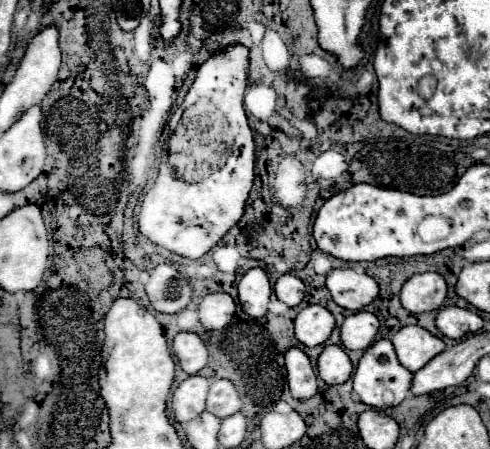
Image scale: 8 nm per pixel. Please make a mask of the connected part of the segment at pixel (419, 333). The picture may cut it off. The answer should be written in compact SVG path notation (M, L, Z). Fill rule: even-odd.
M418 325L402 327L390 341L394 343L400 365L404 365L412 373L422 369L432 357L446 349L442 339L434 337Z

